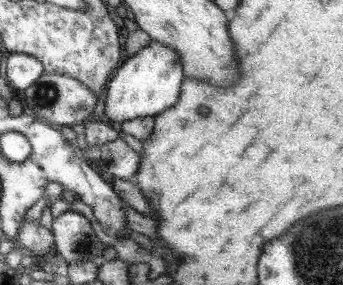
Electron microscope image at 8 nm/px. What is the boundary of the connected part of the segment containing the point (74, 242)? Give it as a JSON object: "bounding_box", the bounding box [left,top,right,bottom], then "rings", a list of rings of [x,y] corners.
{"bounding_box":[51,209,105,263],"rings":[[[71,209],[52,218],[51,231],[54,235],[54,252],[68,263],[101,256],[105,248],[89,226],[89,220]]]}

